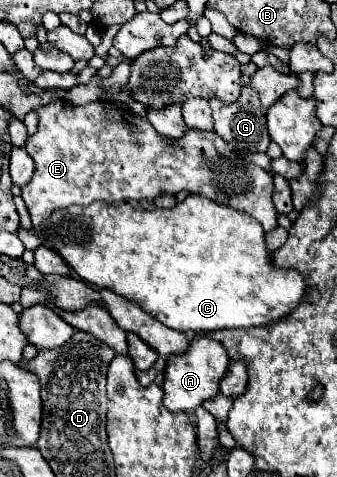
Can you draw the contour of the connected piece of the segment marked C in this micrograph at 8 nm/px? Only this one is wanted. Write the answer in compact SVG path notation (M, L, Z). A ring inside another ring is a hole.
M188 196L184 202L178 202L178 206L174 206L172 210L140 210L140 208L132 208L130 204L106 204L106 202L94 202L90 206L70 206L70 208L64 208L64 210L58 210L58 212L52 212L52 218L48 220L48 226L46 226L46 232L36 232L36 230L30 230L30 232L24 232L22 228L18 230L18 236L22 240L22 244L26 246L26 250L36 250L38 246L54 246L58 254L62 254L62 258L76 270L76 274L98 286L98 288L110 288L134 302L138 302L150 316L154 316L156 320L160 320L162 324L170 326L172 330L180 330L180 332L212 332L212 330L222 330L222 328L252 328L252 326L268 326L276 320L282 320L284 316L292 314L296 310L296 306L300 304L302 296L306 294L306 288L308 288L308 278L298 272L298 270L292 270L292 268L276 268L274 262L272 262L272 254L268 252L266 248L266 236L264 236L264 230L262 226L250 216L250 214L244 214L244 212L238 212L234 208L226 208L226 206L220 206L204 196Z

